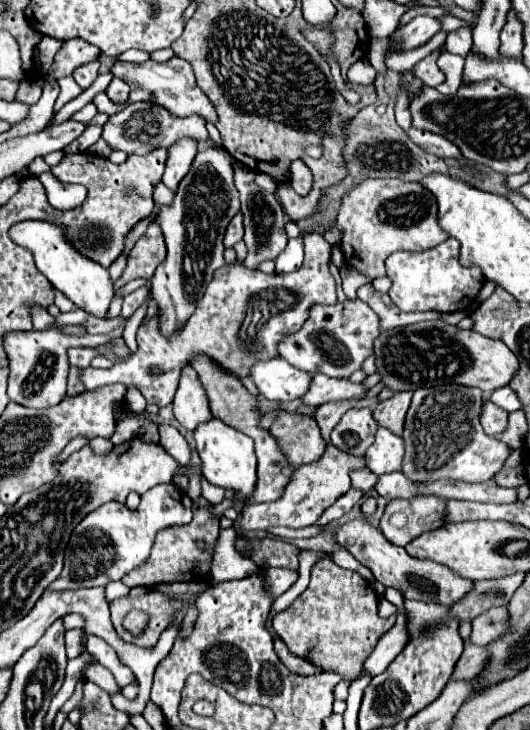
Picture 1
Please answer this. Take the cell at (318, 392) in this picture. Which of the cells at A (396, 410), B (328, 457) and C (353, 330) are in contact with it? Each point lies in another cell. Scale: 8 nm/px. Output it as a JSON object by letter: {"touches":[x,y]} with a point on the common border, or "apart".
{"A":"apart","B":"apart","C":{"touches":[328,375]}}

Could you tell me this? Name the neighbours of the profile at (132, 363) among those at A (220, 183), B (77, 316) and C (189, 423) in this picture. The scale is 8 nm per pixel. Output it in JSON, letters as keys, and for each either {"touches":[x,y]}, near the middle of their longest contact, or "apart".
{"A":{"touches":[191,314]},"B":"apart","C":{"touches":[177,383]}}

